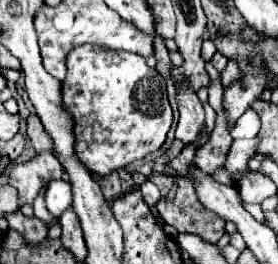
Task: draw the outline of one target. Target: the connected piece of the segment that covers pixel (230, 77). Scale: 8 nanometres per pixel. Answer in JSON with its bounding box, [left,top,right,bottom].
[221,61,243,89]

